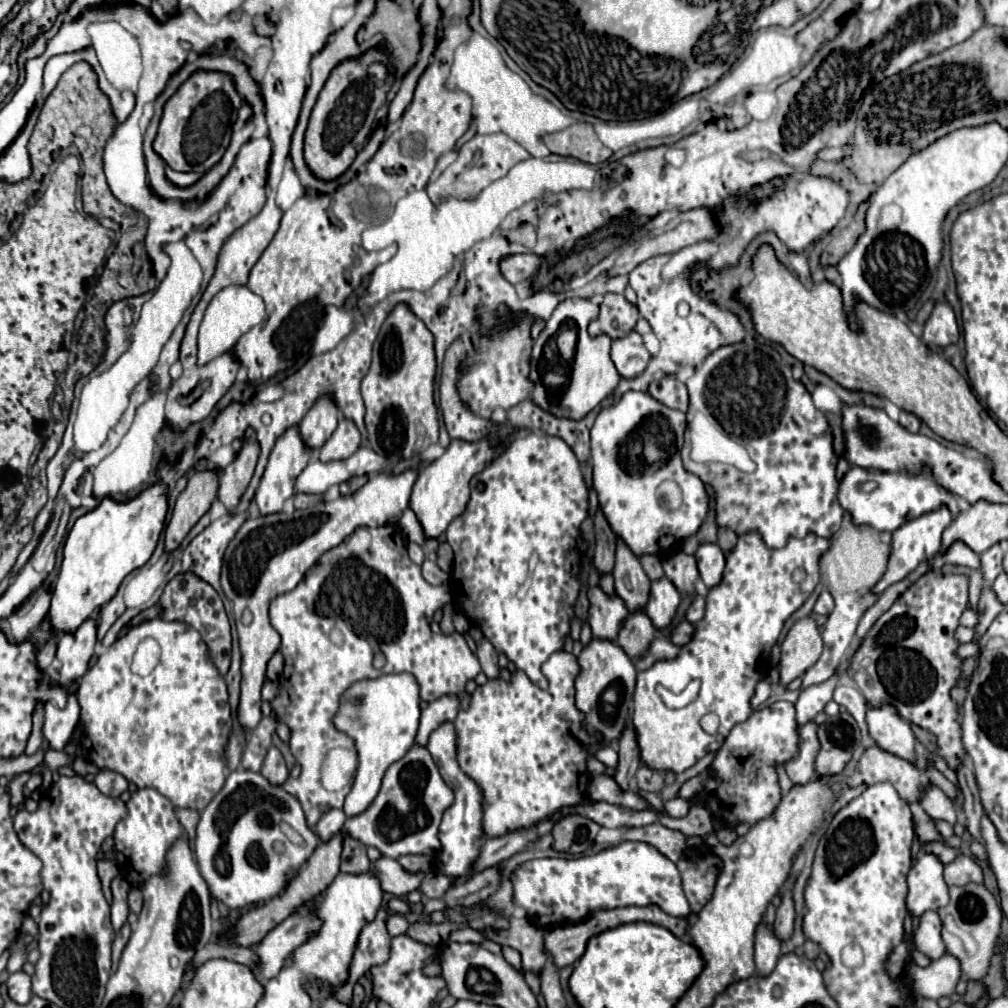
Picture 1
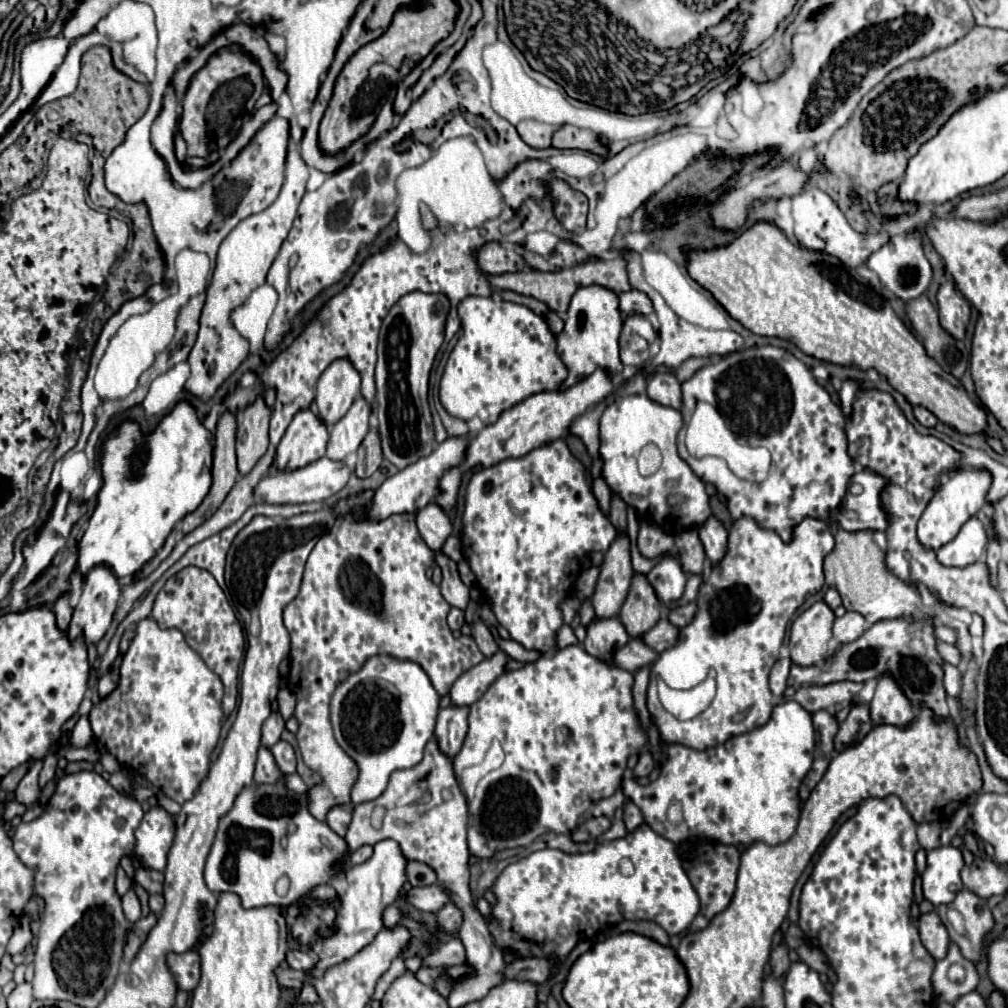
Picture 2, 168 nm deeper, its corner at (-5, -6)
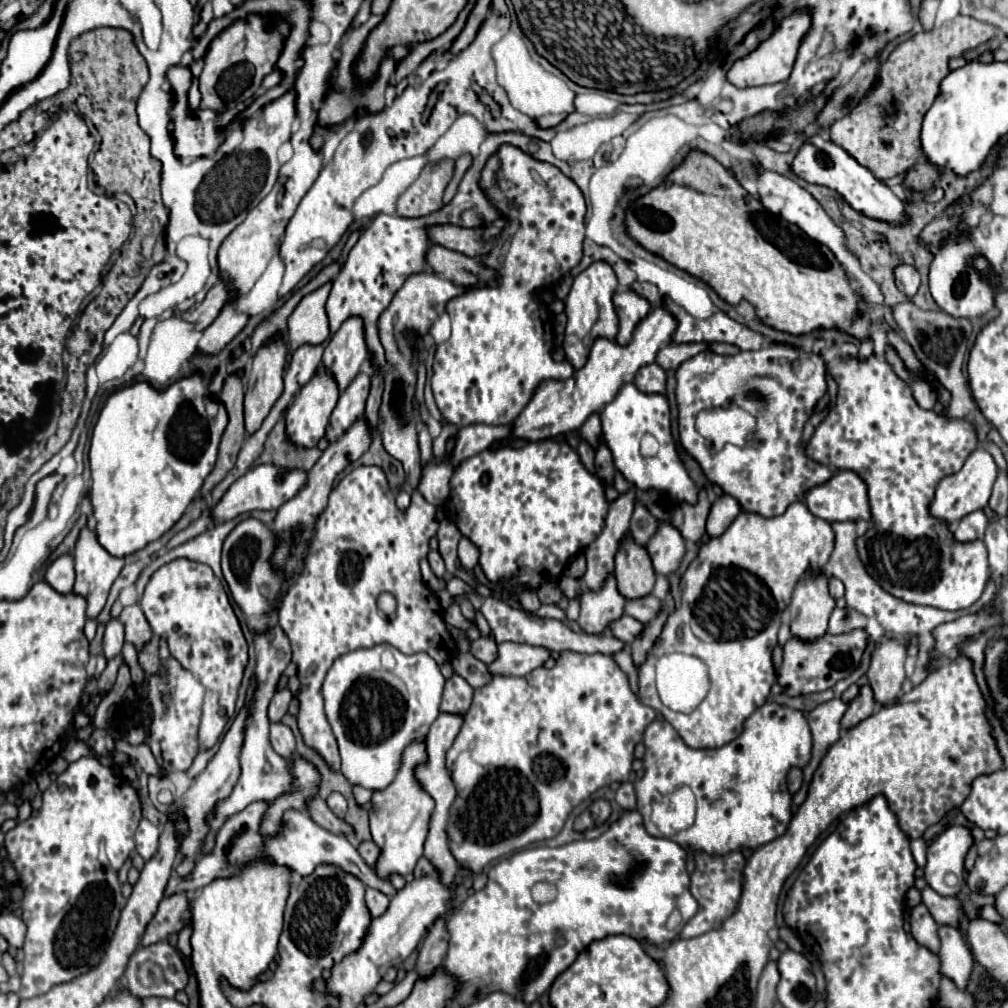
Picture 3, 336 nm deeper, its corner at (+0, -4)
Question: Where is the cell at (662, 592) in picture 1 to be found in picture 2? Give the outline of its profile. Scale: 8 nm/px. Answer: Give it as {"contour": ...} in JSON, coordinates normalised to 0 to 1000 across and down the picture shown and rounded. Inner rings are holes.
{"contour":[[[658,553],[642,570],[642,576],[650,584],[656,598],[664,600],[678,592],[682,570],[676,566],[676,559],[666,553]]]}

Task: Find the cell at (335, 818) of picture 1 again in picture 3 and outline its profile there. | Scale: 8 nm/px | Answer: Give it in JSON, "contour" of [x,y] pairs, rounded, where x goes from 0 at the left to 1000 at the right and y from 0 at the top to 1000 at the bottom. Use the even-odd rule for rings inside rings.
{"contour":[[[327,787],[325,793],[323,793],[323,797],[329,803],[329,807],[333,807],[335,811],[343,809],[343,793],[337,787]]]}

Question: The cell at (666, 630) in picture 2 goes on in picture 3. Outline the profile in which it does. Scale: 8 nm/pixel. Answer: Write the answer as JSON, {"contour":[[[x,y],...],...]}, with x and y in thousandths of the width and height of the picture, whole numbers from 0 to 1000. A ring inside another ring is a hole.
{"contour":[[[617,610],[615,614],[611,614],[603,620],[605,630],[609,630],[611,634],[615,634],[619,638],[627,638],[631,628],[635,628],[635,624],[637,624],[637,618],[631,616],[629,612],[623,612],[623,610]]]}

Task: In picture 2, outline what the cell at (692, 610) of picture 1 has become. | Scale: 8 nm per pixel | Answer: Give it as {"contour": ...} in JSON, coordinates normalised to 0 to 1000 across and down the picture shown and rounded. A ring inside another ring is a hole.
{"contour":[[[688,596],[688,598],[682,598],[682,600],[676,600],[676,602],[666,604],[664,616],[676,624],[676,622],[680,622],[680,620],[684,620],[688,616],[689,608],[691,608],[691,598]]]}

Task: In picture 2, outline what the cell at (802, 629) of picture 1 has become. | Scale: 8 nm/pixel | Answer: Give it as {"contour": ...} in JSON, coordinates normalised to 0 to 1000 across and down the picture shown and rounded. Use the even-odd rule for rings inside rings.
{"contour":[[[816,596],[809,598],[787,616],[783,646],[789,660],[805,662],[820,654],[820,640],[824,634],[826,616],[828,610]]]}

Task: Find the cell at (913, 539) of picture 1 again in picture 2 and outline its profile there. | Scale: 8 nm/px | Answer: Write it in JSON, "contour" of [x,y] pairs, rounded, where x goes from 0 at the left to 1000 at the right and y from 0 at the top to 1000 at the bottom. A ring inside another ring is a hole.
{"contour":[[[949,467],[941,471],[941,475],[932,483],[932,487],[926,491],[922,501],[918,503],[912,519],[910,519],[910,535],[918,545],[932,545],[939,539],[943,539],[955,519],[965,513],[977,499],[977,491],[981,487],[983,473],[977,467]]]}

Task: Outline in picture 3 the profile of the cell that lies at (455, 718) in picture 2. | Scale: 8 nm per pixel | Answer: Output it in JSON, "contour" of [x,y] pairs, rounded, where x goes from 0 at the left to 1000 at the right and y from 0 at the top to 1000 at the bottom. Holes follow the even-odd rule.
{"contour":[[[450,668],[446,674],[442,674],[440,693],[438,693],[437,705],[460,709],[466,703],[468,691],[470,691],[470,684],[464,680],[464,676]]]}

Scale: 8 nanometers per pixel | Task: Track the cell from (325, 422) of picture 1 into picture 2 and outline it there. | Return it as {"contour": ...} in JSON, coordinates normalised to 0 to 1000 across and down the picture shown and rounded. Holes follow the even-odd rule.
{"contour":[[[344,356],[328,360],[314,378],[314,414],[324,422],[332,422],[356,394],[358,374]]]}

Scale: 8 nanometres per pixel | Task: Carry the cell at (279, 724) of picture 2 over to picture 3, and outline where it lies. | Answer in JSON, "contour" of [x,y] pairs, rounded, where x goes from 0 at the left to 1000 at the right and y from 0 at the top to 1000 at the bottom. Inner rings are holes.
{"contour":[[[286,682],[278,684],[278,686],[270,691],[268,701],[266,701],[266,711],[268,711],[268,715],[278,715],[278,713],[284,709],[286,699],[288,699],[288,693],[290,693],[290,688],[288,688]]]}

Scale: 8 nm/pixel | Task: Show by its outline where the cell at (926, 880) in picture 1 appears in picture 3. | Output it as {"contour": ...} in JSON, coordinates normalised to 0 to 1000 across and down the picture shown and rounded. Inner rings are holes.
{"contour":[[[942,818],[938,820],[921,840],[921,856],[917,862],[917,870],[921,878],[933,888],[948,888],[952,880],[940,880],[937,876],[938,866],[948,866],[956,870],[956,852],[960,842],[966,838],[966,830],[960,820]]]}

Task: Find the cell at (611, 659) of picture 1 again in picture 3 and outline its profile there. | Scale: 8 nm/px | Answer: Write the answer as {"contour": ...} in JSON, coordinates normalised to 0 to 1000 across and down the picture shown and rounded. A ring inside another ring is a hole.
{"contour":[[[603,570],[593,586],[579,586],[575,592],[573,620],[579,628],[595,630],[603,618],[619,610],[619,592],[611,582],[609,570]]]}

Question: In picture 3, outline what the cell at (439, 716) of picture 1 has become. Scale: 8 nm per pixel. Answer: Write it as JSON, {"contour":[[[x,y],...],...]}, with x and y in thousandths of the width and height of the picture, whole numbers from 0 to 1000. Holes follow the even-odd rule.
{"contour":[[[500,636],[494,640],[494,654],[484,660],[488,670],[510,670],[520,672],[528,664],[538,662],[546,654],[546,644],[530,642],[522,638]]]}

